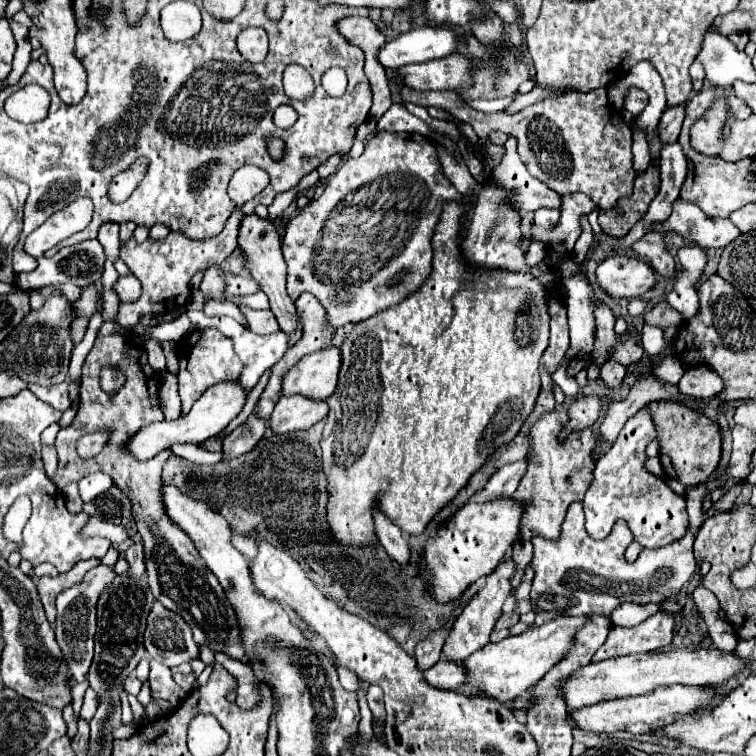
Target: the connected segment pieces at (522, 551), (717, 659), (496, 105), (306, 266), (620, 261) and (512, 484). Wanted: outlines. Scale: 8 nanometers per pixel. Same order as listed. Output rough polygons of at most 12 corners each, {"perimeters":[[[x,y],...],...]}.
{"perimeters":[[[522,539],[512,547],[512,559],[518,563],[512,589],[518,587],[524,567],[530,563],[532,547]],[[664,649],[590,663],[568,709],[668,685],[720,685],[748,667],[720,649]],[[512,97],[470,101],[474,109],[480,111],[502,111],[508,107]],[[376,133],[288,221],[288,295],[334,327],[430,277],[464,195],[426,135]],[[606,257],[596,277],[612,297],[654,287],[654,269],[638,257]],[[528,457],[500,467],[484,487],[486,499],[514,495]]]}

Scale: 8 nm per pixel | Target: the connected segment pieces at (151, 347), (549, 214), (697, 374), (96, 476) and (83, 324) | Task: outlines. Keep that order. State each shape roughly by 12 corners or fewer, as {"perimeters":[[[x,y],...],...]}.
{"perimeters":[[[146,341],[150,367],[164,369],[164,353],[158,341]],[[542,207],[534,213],[534,223],[554,227],[560,211]],[[710,367],[688,369],[678,389],[692,397],[716,397],[722,379]],[[90,473],[78,481],[82,501],[90,501],[112,485],[106,473]],[[81,317],[70,325],[74,345],[86,334],[88,319]]]}

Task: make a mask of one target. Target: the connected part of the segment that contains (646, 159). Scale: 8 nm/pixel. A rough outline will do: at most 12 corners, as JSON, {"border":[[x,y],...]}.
{"border":[[634,129],[634,171],[642,173],[650,163],[644,131]]}

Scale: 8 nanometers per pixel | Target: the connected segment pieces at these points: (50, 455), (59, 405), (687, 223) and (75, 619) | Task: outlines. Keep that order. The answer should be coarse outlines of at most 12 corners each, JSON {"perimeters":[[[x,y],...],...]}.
{"perimeters":[[[42,449],[42,461],[48,479],[58,471],[56,449]],[[68,381],[28,389],[54,409],[70,409]],[[682,199],[668,229],[700,247],[726,247],[742,233],[730,219],[710,219]],[[100,563],[56,599],[56,641],[74,679],[94,655],[96,603],[116,577]]]}

